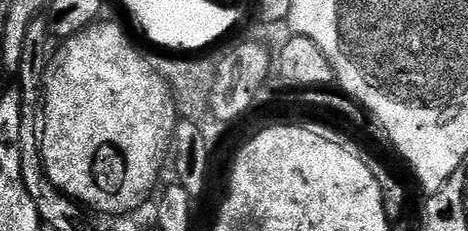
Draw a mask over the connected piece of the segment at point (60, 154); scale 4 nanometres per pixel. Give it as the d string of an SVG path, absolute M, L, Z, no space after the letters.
M97 20L86 26L82 32L67 38L61 44L64 46L60 50L57 48L51 54L48 70L45 73L44 113L46 129L44 133L40 134L40 157L44 160L44 170L48 172L48 177L54 183L54 187L71 197L73 201L83 203L89 210L91 210L90 208L97 209L100 213L132 213L151 195L152 188L155 187L156 180L160 177L160 168L163 167L164 160L167 157L169 160L170 150L174 145L178 116L169 82L165 80L165 74L159 68L158 70L152 69L151 63L132 46L132 41L122 26L104 20Z

